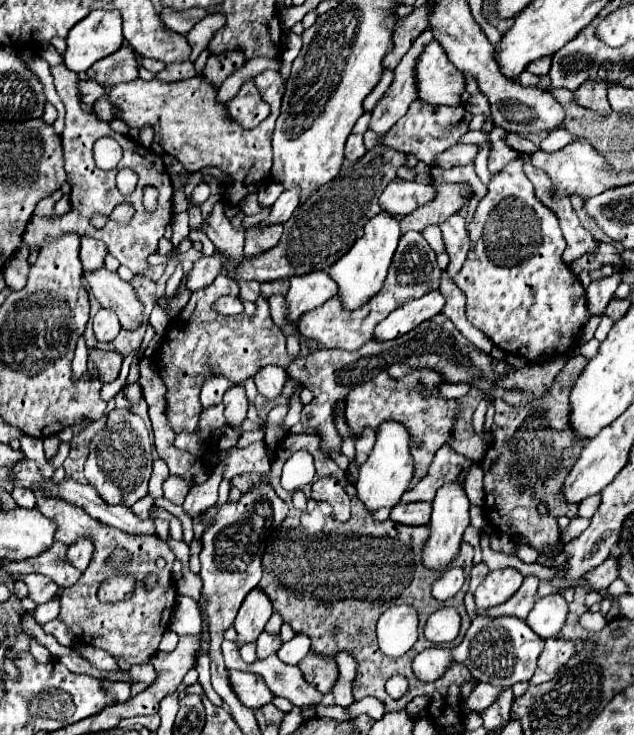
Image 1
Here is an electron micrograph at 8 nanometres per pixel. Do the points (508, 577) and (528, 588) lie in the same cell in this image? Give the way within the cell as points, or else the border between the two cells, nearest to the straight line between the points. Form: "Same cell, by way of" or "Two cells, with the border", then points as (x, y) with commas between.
Two cells, with the border (478, 609), (483, 611), (484, 609), (492, 609), (495, 606), (503, 605), (503, 602), (510, 600), (511, 596), (519, 590), (525, 576)

